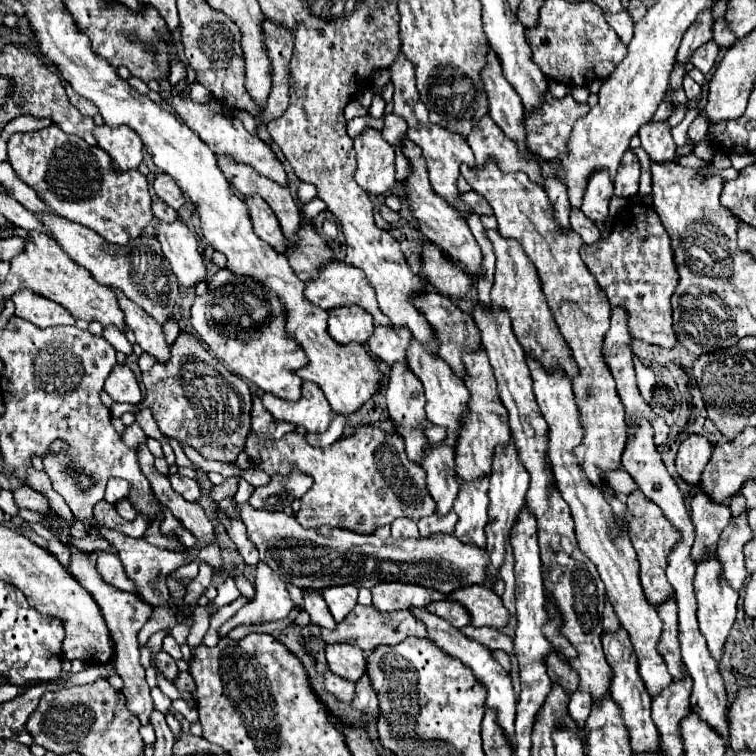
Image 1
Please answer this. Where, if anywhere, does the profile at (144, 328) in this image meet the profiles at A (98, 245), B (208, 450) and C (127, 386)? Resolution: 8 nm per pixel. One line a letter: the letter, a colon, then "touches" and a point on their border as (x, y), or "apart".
A: touches (138, 305)
B: touches (168, 357)
C: apart

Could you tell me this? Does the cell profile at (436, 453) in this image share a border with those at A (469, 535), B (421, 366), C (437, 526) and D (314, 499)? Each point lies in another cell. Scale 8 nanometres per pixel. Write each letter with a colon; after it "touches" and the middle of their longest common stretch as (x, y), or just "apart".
A: touches (457, 496)
B: touches (447, 445)
C: touches (444, 515)
D: touches (426, 488)

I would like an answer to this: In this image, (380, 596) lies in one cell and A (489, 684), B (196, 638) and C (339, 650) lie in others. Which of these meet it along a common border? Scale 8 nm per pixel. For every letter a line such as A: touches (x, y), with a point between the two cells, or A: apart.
A: touches (416, 606)
B: apart
C: apart

